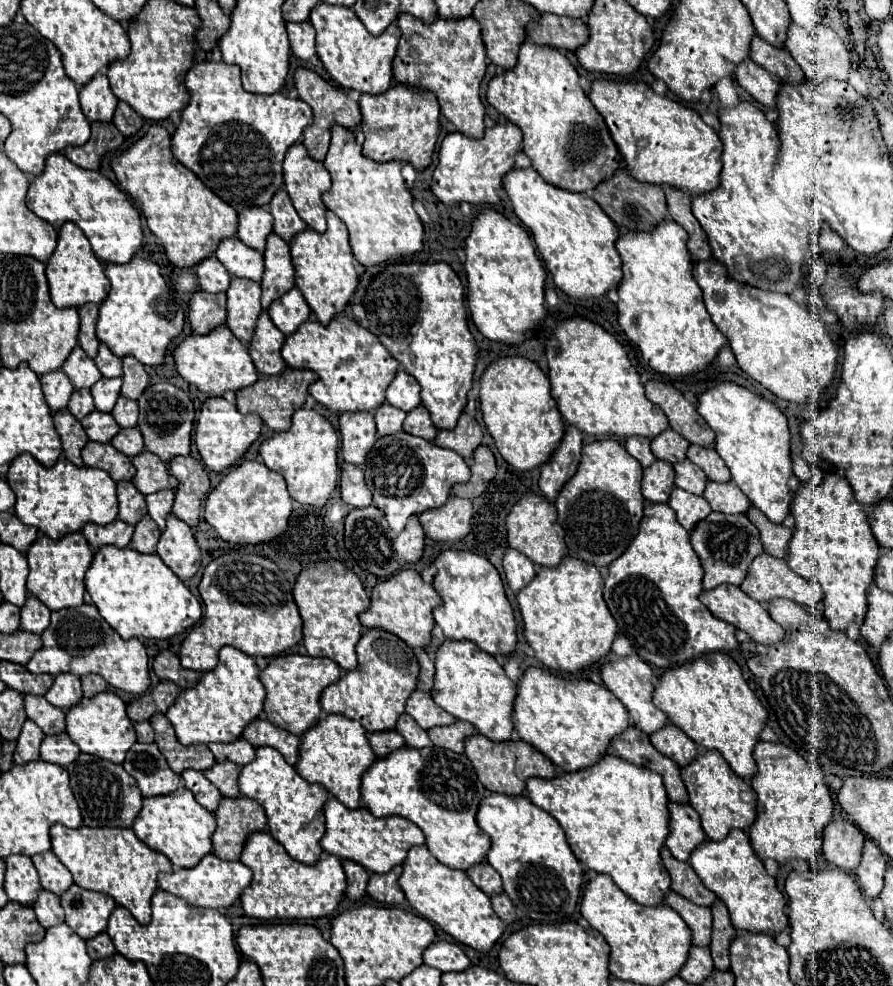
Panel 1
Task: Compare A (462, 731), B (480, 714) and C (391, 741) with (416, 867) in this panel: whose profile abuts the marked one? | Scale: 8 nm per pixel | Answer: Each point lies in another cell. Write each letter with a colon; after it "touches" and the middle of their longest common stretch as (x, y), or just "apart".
A: apart
B: apart
C: apart

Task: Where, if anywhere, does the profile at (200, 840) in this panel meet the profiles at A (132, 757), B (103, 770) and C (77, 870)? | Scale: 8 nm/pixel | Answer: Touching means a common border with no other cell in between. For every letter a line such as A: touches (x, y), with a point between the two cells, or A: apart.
A: touches (163, 795)
B: touches (138, 812)
C: touches (151, 848)

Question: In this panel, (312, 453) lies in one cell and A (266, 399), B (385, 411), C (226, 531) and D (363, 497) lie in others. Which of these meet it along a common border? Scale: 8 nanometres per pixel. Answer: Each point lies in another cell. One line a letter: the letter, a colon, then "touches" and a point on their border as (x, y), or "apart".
A: touches (291, 421)
B: apart
C: touches (280, 476)
D: touches (338, 479)

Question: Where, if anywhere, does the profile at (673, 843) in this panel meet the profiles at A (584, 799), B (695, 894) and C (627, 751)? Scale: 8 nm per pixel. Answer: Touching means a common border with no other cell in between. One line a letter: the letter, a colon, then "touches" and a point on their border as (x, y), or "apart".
A: touches (668, 823)
B: touches (674, 855)
C: touches (678, 803)

